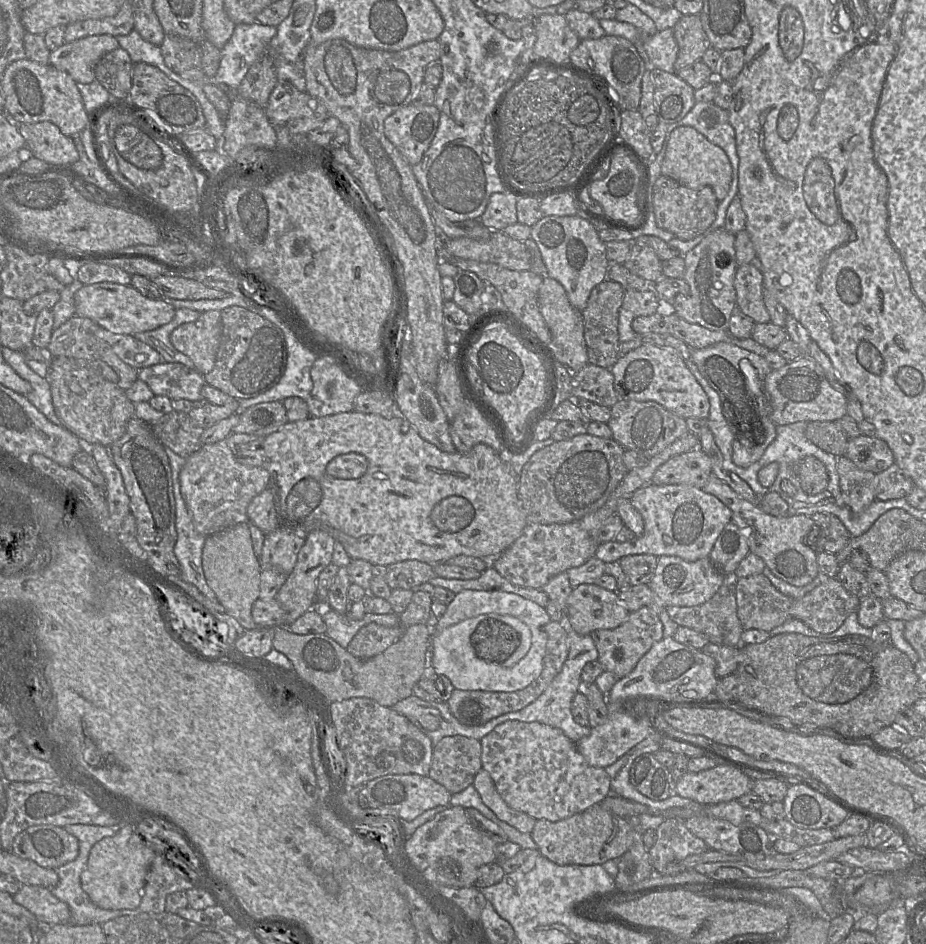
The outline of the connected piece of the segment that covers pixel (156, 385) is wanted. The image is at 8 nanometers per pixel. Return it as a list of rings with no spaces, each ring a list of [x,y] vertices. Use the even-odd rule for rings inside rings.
[[[162,362],[137,371],[138,379],[145,382],[154,395],[170,399],[202,400],[202,388],[206,384],[203,375],[181,363]]]

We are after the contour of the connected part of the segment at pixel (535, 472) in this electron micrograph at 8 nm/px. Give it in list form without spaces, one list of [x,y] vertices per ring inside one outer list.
[[[581,434],[571,439],[554,442],[535,452],[524,465],[519,477],[518,497],[525,511],[526,523],[570,523],[602,507],[628,472],[623,463],[624,451],[625,449],[613,438],[605,439]]]

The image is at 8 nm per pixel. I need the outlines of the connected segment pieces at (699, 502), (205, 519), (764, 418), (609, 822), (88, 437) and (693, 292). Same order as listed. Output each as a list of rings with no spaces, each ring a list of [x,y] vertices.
[[[649,483],[637,489],[630,496],[630,501],[644,520],[643,533],[631,541],[613,540],[599,544],[595,557],[605,563],[634,554],[652,554],[657,557],[670,555],[685,561],[708,557],[716,539],[732,517],[732,511],[717,497],[686,484]]]
[[[226,440],[205,444],[186,458],[179,475],[180,489],[198,533],[210,536],[241,522],[248,522],[250,501],[269,486],[270,474],[262,467],[237,461]]]
[[[752,337],[691,349],[692,361],[719,395],[723,414],[735,435],[732,459],[739,467],[748,467],[759,460],[776,438],[777,425],[772,420],[772,405],[764,390],[765,378],[772,371],[764,358],[769,351]]]
[[[595,804],[557,822],[536,820],[531,837],[541,855],[558,865],[603,865],[608,860],[618,859],[630,849],[635,842],[635,829],[624,818]]]
[[[65,356],[52,358],[51,369],[49,369],[46,379],[51,387],[53,405],[57,416],[67,430],[84,442],[84,447],[103,445],[109,448],[122,437],[129,420],[134,417],[135,404],[126,396],[126,390],[104,379],[85,360]]]
[[[724,228],[707,231],[702,241],[684,255],[683,279],[689,284],[689,295],[679,294],[673,302],[675,313],[682,319],[714,331],[728,331],[736,307],[734,277],[737,267],[735,235]]]

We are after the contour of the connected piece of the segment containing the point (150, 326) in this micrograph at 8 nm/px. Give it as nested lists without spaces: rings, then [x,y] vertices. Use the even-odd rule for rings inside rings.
[[[100,282],[84,285],[74,295],[75,315],[93,320],[99,326],[115,333],[134,335],[154,330],[169,323],[176,309],[166,298],[154,300],[143,296],[132,285]]]

